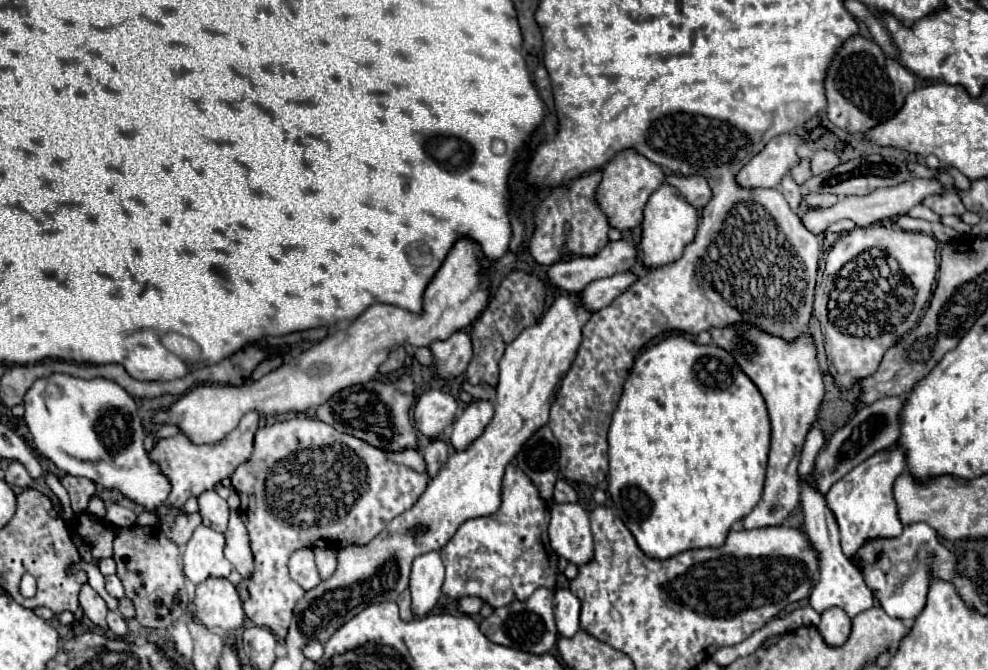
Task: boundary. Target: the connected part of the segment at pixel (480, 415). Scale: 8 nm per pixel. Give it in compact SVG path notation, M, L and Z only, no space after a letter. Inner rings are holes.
M472 401L452 425L450 443L456 451L464 451L474 439L478 439L484 427L490 423L494 407L488 401Z

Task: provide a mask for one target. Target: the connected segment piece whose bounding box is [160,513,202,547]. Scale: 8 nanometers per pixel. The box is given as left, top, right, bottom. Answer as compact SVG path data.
M180 513L172 523L162 523L160 529L162 529L162 533L164 533L170 541L174 541L176 545L182 547L182 545L188 543L188 539L192 537L194 529L196 529L200 523L202 523L200 513L192 513L192 515Z

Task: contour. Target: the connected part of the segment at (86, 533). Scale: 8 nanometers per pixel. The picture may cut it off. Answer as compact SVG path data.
M82 513L82 539L84 543L90 547L92 557L104 559L104 557L112 557L112 541L116 537L116 527L106 523L102 519L98 519L96 515L88 515Z

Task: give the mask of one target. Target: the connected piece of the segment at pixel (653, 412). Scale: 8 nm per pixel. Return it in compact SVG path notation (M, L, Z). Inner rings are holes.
M670 335L662 339L658 345L652 345L642 355L638 355L624 383L622 399L612 415L612 423L608 430L607 483L610 497L614 501L614 511L634 535L638 547L652 559L670 559L690 549L722 547L730 527L742 517L746 517L754 509L754 505L760 501L762 487L764 487L764 475L766 475L766 463L768 463L768 447L770 447L770 419L768 419L766 403L760 391L754 387L754 383L750 383L750 379L742 375L742 369L734 363L734 359L730 359L730 353L714 345L696 345L694 341L684 339L680 335Z

